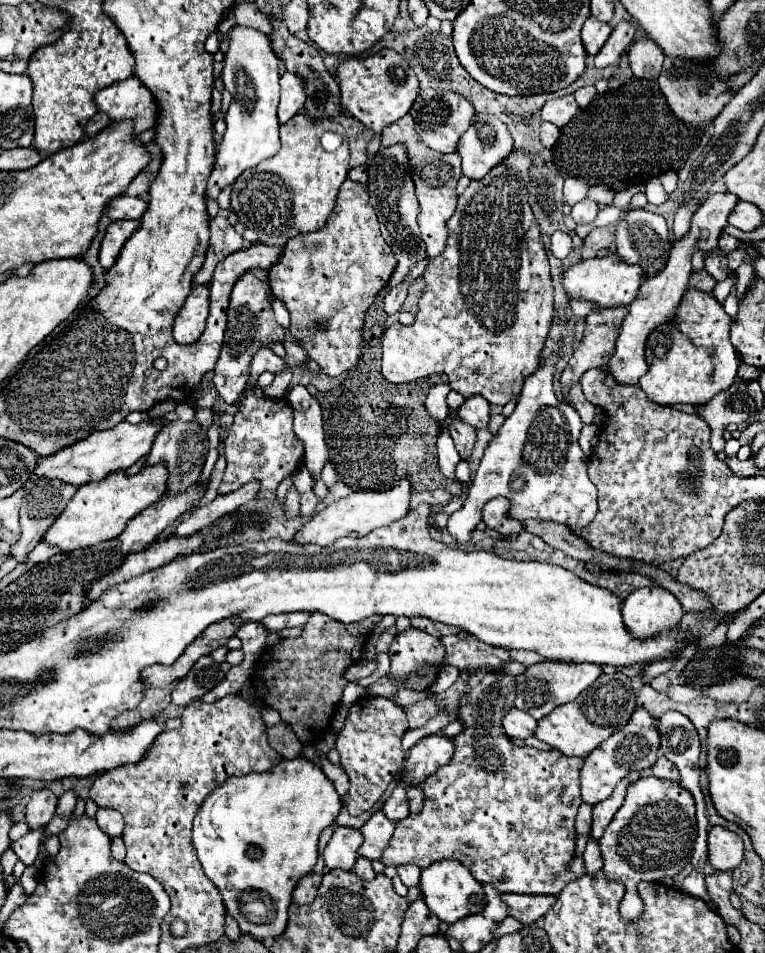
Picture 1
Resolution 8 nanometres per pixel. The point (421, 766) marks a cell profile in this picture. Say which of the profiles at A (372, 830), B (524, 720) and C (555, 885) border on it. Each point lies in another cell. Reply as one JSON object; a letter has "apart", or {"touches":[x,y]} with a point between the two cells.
{"A":"apart","B":"apart","C":{"touches":[444,764]}}

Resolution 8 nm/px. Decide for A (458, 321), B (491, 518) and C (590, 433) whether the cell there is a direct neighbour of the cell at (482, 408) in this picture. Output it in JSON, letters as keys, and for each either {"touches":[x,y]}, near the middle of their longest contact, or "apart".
{"A":{"touches":[481,396]},"B":"apart","C":"apart"}

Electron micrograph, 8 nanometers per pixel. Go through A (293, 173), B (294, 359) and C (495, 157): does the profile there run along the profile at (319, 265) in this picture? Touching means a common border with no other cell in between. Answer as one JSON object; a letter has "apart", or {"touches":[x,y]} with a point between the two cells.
{"A":{"touches":[325,221]},"B":{"touches":[297,344]},"C":"apart"}

